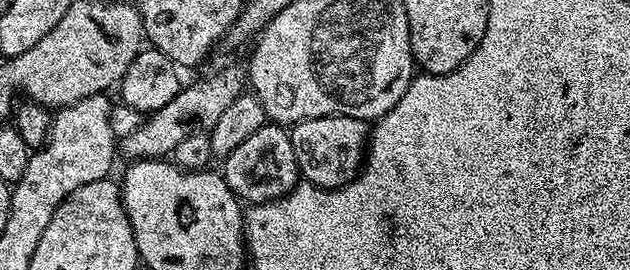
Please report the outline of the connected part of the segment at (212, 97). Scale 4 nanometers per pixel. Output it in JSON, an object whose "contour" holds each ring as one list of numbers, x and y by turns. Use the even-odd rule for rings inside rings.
{"contour":[[244,64,225,65,218,73,213,73,194,85,186,84,175,95,175,99,167,103,167,107,148,114,135,132,120,138,120,156,129,157,128,159,168,158,175,151,175,147,179,147,179,143,187,139,187,135,196,132,209,134,215,123,219,123,223,111,227,111,227,107,231,107,231,103,235,103,235,99,246,92,246,89,247,69]]}

